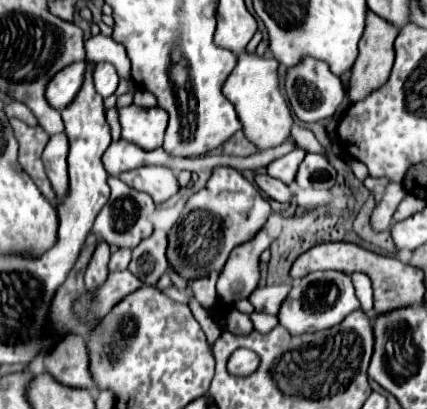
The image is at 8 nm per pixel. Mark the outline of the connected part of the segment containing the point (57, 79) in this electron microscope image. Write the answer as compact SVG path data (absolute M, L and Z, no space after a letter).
M76 62L56 72L56 76L52 76L52 80L46 86L46 100L52 108L62 110L72 102L72 98L82 86L84 68L86 68L86 62Z

